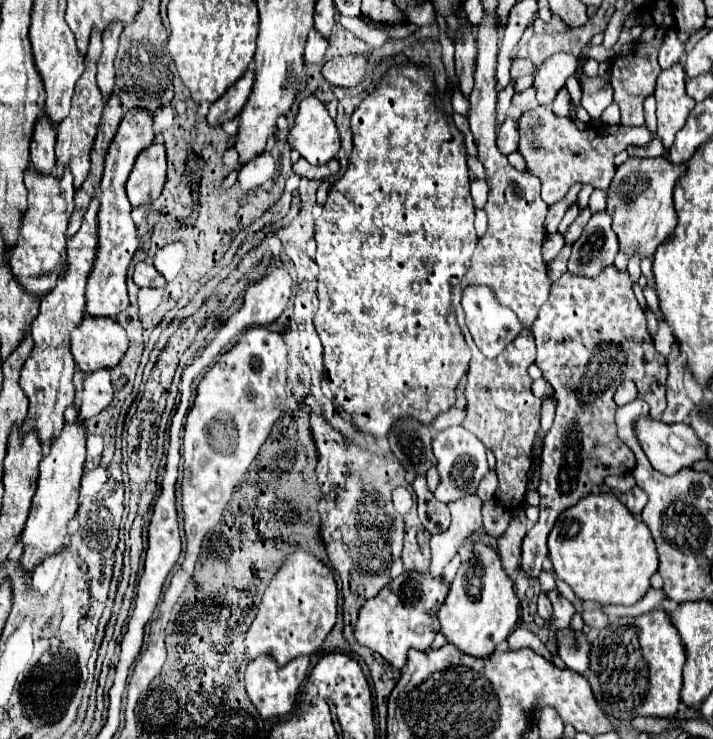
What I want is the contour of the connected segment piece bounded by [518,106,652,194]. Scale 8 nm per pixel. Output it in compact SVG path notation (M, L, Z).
M536 106L518 120L518 152L526 160L526 170L542 180L542 194L566 194L572 184L590 184L606 190L614 176L614 156L628 146L646 146L652 134L646 126L626 128L598 124L590 130L578 130L570 118L560 118L548 106Z

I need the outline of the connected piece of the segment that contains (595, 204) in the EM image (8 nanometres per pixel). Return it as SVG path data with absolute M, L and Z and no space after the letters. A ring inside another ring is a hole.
M594 190L590 196L590 212L596 214L596 212L602 212L604 208L606 208L606 192Z

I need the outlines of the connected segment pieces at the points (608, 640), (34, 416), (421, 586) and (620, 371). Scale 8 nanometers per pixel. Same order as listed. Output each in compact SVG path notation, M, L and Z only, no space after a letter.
M654 610L636 618L616 618L610 620L606 628L598 632L598 638L590 648L590 668L586 680L592 686L598 706L616 720L632 720L634 716L658 716L670 718L678 712L680 690L682 690L682 668L684 668L684 648L676 628L664 610Z
M98 198L90 202L90 208L84 216L82 228L74 238L68 240L68 260L62 276L58 276L58 284L54 292L48 292L40 302L40 314L34 318L32 324L32 338L34 338L34 350L30 358L26 360L22 374L20 374L20 386L24 394L30 400L26 424L22 424L22 432L36 432L38 440L52 442L60 430L64 428L64 410L74 404L74 384L72 376L76 372L76 362L70 352L70 332L80 326L84 318L84 290L86 280L90 274L90 268L94 264L94 248L98 244Z
M406 572L392 580L378 596L366 600L354 624L354 638L360 646L378 652L390 666L402 668L410 648L428 650L438 632L436 614L444 604L448 584L418 572Z
M614 266L604 268L600 276L594 280L578 280L578 276L570 276L568 272L552 284L550 300L540 308L538 320L534 322L534 336L538 346L538 368L542 370L544 378L556 392L556 416L550 432L544 440L542 450L542 472L540 472L540 518L528 530L522 542L522 562L520 568L530 578L538 578L542 572L542 564L548 558L546 538L552 530L556 518L570 506L574 506L580 498L588 496L594 486L600 486L606 476L610 474L628 474L634 470L634 454L622 440L618 440L614 412L616 404L612 400L616 388L624 380L634 380L638 386L638 398L648 394L650 414L660 418L666 408L666 358L656 352L654 342L646 328L646 316L634 296L632 282L626 272L618 272Z

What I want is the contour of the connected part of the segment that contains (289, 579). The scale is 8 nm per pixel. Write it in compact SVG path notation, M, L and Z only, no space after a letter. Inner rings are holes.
M304 550L288 554L266 588L258 614L246 634L248 658L268 654L278 664L288 664L296 656L316 652L334 628L336 598L336 580L326 564Z

